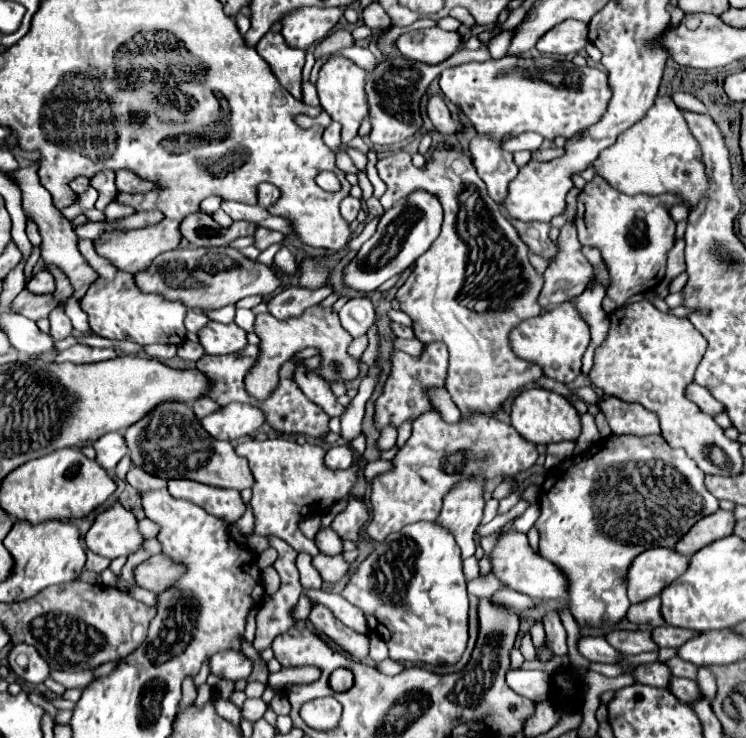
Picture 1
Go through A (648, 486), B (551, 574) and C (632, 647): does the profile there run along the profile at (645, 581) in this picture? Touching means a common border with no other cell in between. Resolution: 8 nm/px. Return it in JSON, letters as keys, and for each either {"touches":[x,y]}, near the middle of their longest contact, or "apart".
{"A":{"touches":[631,564]},"B":"apart","C":"apart"}

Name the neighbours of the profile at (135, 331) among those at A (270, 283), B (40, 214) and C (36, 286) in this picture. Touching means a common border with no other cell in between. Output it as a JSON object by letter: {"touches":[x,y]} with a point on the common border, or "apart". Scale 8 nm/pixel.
{"A":{"touches":[157,294]},"B":{"touches":[87,265]},"C":"apart"}

